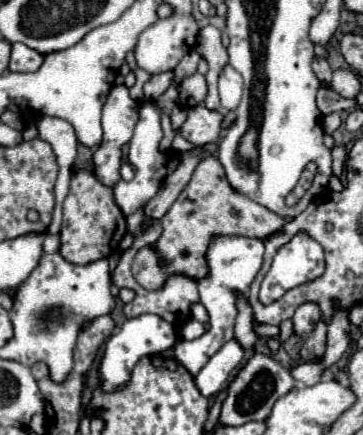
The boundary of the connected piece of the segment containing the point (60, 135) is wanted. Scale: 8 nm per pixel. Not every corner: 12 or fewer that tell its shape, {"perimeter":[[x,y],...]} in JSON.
{"perimeter":[[37,117],[39,137],[51,143],[57,193],[69,185],[77,137],[65,119]]}

